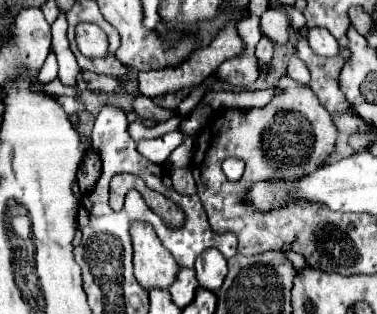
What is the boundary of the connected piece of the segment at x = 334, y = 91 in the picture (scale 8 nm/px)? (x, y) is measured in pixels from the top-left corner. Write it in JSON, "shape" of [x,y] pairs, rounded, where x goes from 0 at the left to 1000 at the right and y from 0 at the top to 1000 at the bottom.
{"shape":[[[814,121],[793,127],[788,140],[788,178],[814,204],[820,229],[825,229],[825,287],[836,293],[836,306],[846,312],[846,325],[873,350],[873,357],[920,357],[931,350],[931,338],[920,331],[910,293],[899,293],[899,223],[910,217],[910,191],[899,191],[899,178],[883,185],[857,185],[841,178],[820,140]]]}

